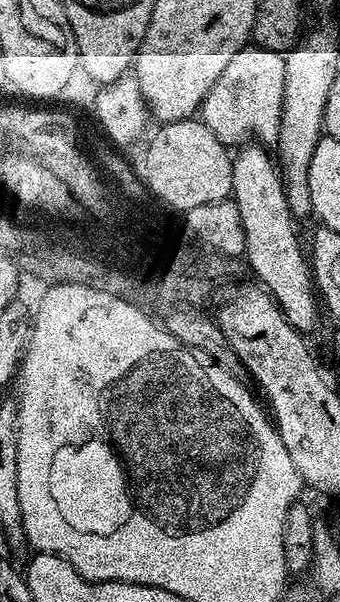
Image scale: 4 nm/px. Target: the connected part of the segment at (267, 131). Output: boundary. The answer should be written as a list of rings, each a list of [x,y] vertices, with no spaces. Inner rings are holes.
[[[249,46],[238,50],[226,70],[218,77],[218,82],[210,86],[210,94],[202,102],[199,119],[225,146],[243,146],[256,141],[264,146],[272,146],[280,138],[280,119],[284,101],[286,70],[284,56],[274,50]]]

